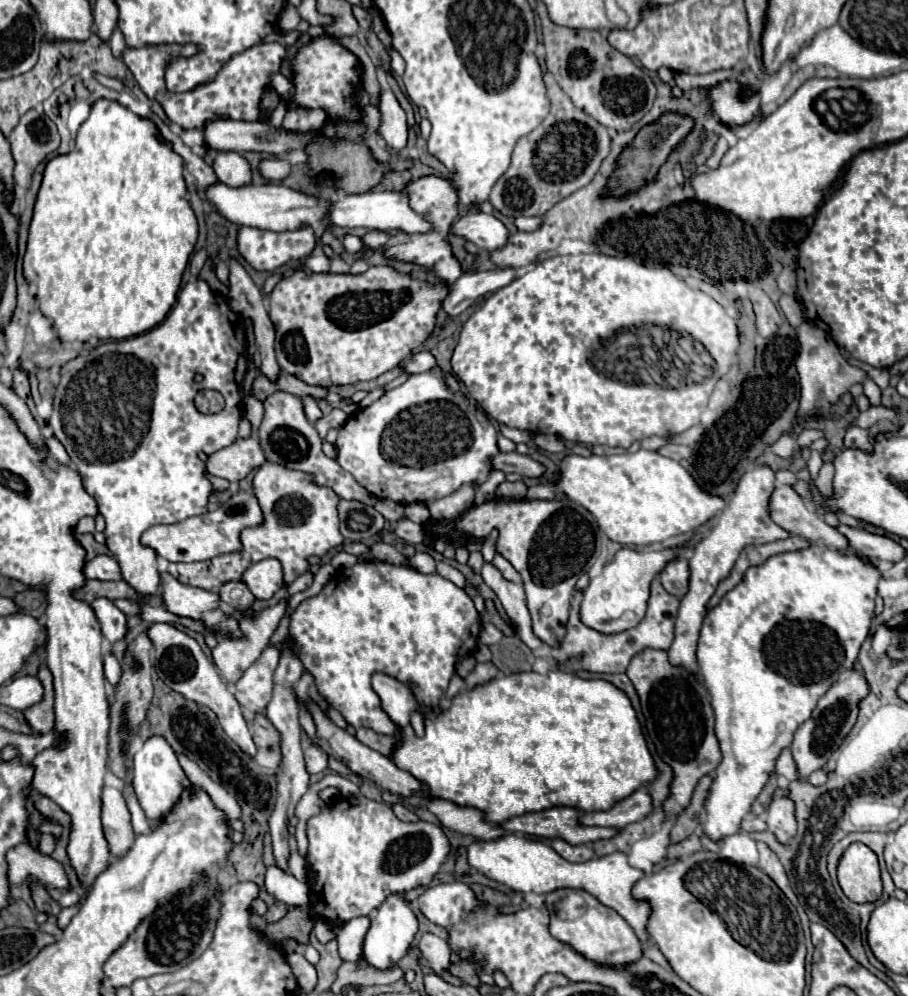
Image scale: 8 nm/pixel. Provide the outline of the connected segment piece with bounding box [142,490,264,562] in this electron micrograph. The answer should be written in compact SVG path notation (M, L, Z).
M238 490L232 496L222 502L222 506L206 512L204 516L192 516L184 522L168 524L168 526L152 526L148 532L144 532L142 540L150 548L158 552L158 556L170 560L170 562L196 562L196 560L210 560L220 554L240 552L240 532L244 528L254 528L264 522L262 508L252 492Z

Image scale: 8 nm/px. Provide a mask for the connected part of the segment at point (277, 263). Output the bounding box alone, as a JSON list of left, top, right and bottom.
[238,224,314,270]

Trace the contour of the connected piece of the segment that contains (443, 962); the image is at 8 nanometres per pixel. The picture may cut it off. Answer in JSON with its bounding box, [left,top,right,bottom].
[418,934,452,974]

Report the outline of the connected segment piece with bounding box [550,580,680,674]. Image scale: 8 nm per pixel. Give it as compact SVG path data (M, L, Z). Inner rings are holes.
M654 580L652 596L650 596L650 604L648 604L648 612L646 612L644 620L638 626L624 630L624 632L616 632L616 634L602 634L588 626L578 626L578 606L580 606L580 590L574 594L574 600L572 600L572 612L570 612L570 620L566 626L566 636L562 638L558 648L550 648L550 656L554 656L560 662L566 662L570 656L582 656L584 670L616 674L616 672L626 672L626 666L632 660L632 656L640 654L644 648L656 648L656 650L670 648L670 644L674 640L674 622L676 622L676 612L678 612L680 600L676 596L668 594L662 588L662 584L658 580Z

